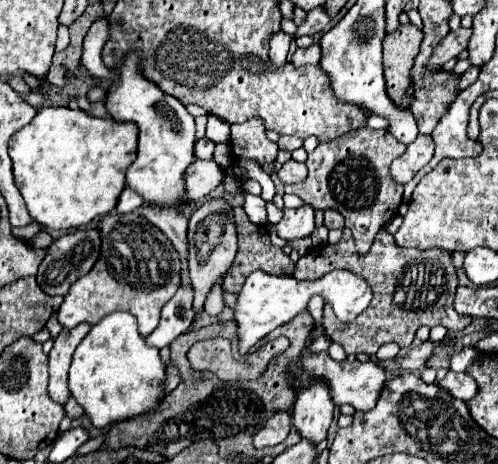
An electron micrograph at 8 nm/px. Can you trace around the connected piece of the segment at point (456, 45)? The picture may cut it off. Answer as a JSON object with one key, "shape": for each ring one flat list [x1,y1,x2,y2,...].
{"shape":[[458,28,458,30,450,30,448,36,436,46,432,58,426,62,426,70,428,72,436,72,438,68,442,68,448,60,456,58,466,46,468,46,468,40,470,40,470,34,472,30,468,28]]}

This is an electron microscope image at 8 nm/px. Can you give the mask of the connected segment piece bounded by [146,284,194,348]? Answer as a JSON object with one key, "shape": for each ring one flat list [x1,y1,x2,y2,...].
{"shape":[[180,284,174,298,170,298,170,302,162,308,162,318,160,318,158,328,146,338,150,346,156,346,156,348,170,346,174,338,178,338,180,334,188,330,188,326,194,320,192,298,194,298,192,286]]}

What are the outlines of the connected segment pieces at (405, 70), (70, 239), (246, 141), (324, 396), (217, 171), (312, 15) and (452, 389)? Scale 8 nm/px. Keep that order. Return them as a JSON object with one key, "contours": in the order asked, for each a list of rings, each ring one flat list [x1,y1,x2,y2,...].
{"contours":[[[404,24,396,34,388,34,384,38,384,78,386,78,386,94,392,102,404,102,406,90,412,84,410,70,414,66,414,58,422,44,422,32,414,24]],[[74,230,70,234,64,234,62,238,54,240,48,250,46,256,38,268,36,280,38,286,50,294,50,296,66,296,68,288,84,274,88,274,94,266,94,262,98,260,98,246,100,246,100,234,98,230]],[[250,118,242,124,232,124,230,146,232,156,238,162,254,160,260,166,274,162,278,154,278,146,266,138,266,128,258,118]],[[312,382,308,388,300,390,294,404,294,428,300,438,320,444,330,428,334,416,334,404,324,382]],[[196,160,184,174,184,202,204,200,222,182,222,168,214,160]],[[324,8,310,10,308,16,306,16,306,20,296,28,294,38,300,38,300,36,304,36,304,34,314,36,314,34,322,32,322,30,328,26,328,22,330,22,330,18,328,18,328,14,324,12]],[[448,370,448,374,442,380,436,380,434,384,448,390,448,394,458,400,470,400,478,392,476,382,468,374,456,374,452,370]]]}

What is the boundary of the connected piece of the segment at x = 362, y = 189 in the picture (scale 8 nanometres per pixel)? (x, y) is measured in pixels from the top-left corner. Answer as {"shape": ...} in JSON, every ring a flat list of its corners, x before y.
{"shape":[[370,128,352,130,332,142,318,144,306,160,308,178,286,186,284,190,286,194,300,196,314,210,338,210,346,220,346,228,354,234,356,248,366,252,380,228,396,216,402,202,402,186,390,178,388,170,392,160,404,152,406,146,390,134,372,134]]}

